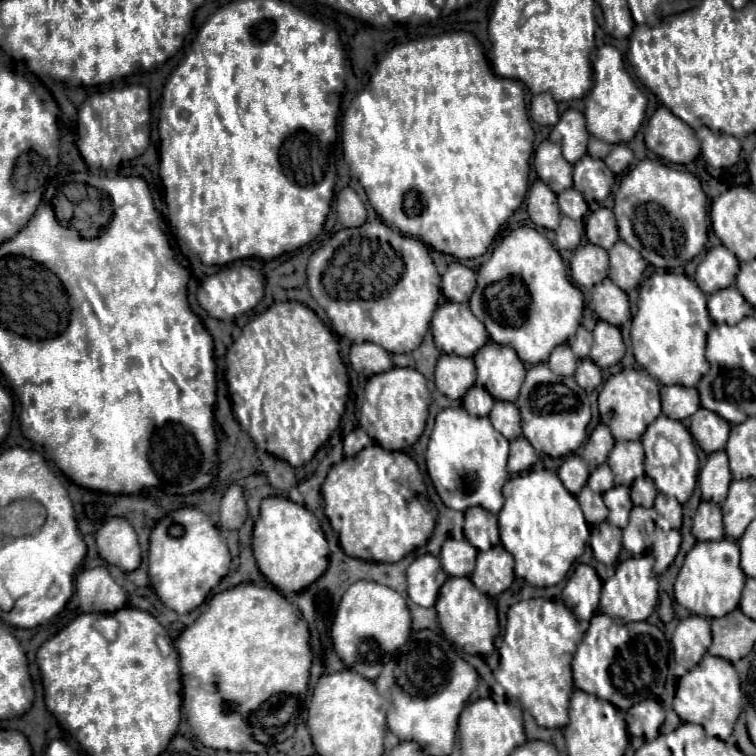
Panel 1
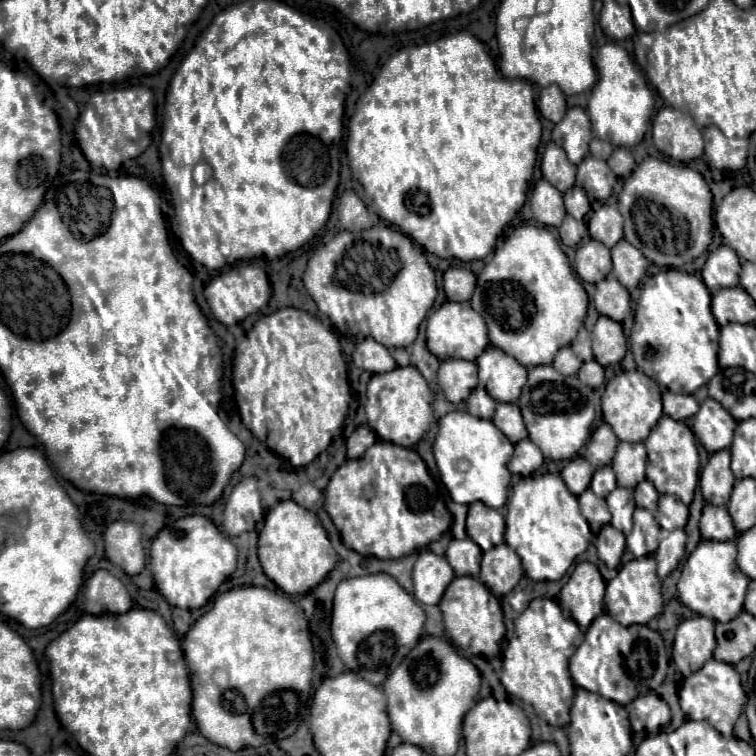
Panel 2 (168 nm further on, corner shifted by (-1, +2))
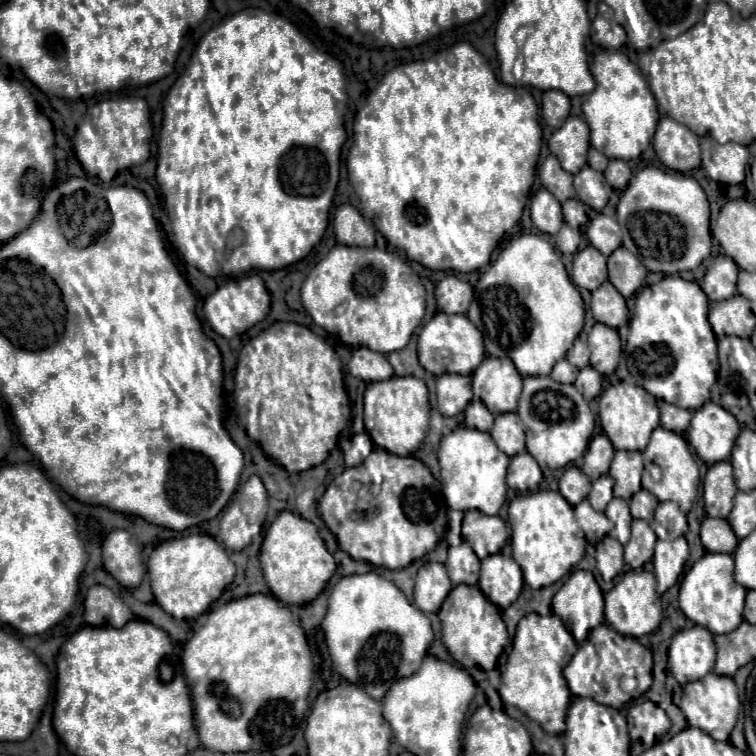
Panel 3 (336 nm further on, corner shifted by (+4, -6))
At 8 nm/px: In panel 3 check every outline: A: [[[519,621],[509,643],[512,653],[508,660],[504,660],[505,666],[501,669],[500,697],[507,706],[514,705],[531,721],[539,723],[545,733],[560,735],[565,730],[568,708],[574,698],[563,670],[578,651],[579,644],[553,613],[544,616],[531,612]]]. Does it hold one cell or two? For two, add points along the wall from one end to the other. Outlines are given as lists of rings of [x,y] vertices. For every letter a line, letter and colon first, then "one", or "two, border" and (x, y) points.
A: one

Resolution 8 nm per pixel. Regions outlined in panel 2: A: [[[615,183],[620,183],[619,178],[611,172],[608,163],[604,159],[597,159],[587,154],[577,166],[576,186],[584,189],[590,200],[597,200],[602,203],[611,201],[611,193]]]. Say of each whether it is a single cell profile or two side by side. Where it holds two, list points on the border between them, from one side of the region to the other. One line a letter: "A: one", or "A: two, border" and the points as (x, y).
A: one

